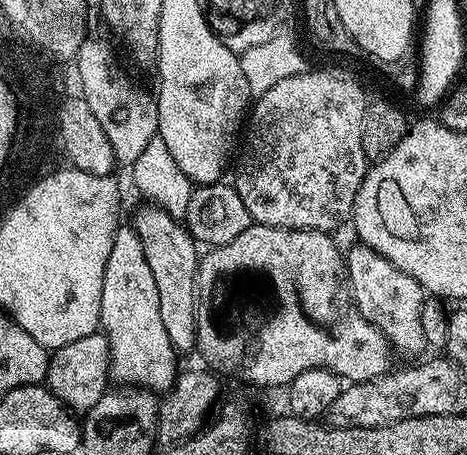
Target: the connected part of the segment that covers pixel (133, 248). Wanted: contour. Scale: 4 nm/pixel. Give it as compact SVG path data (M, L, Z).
M120 224L113 235L113 251L105 263L105 283L101 283L101 311L99 323L111 348L111 377L120 386L138 387L152 391L166 391L180 372L180 358L161 320L157 299L157 283L149 262L145 260L145 247L130 224Z

